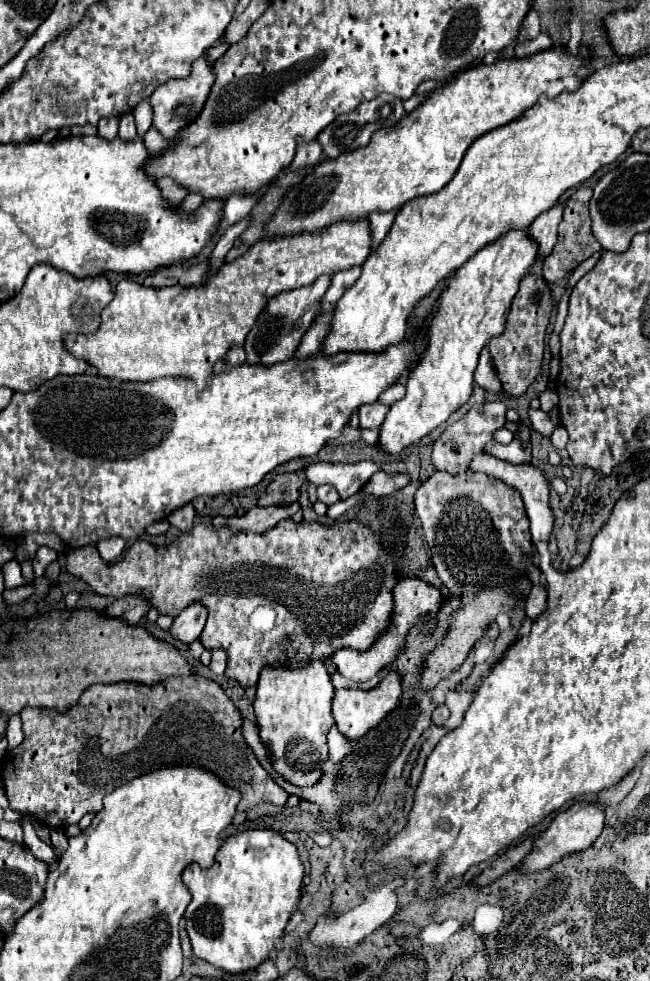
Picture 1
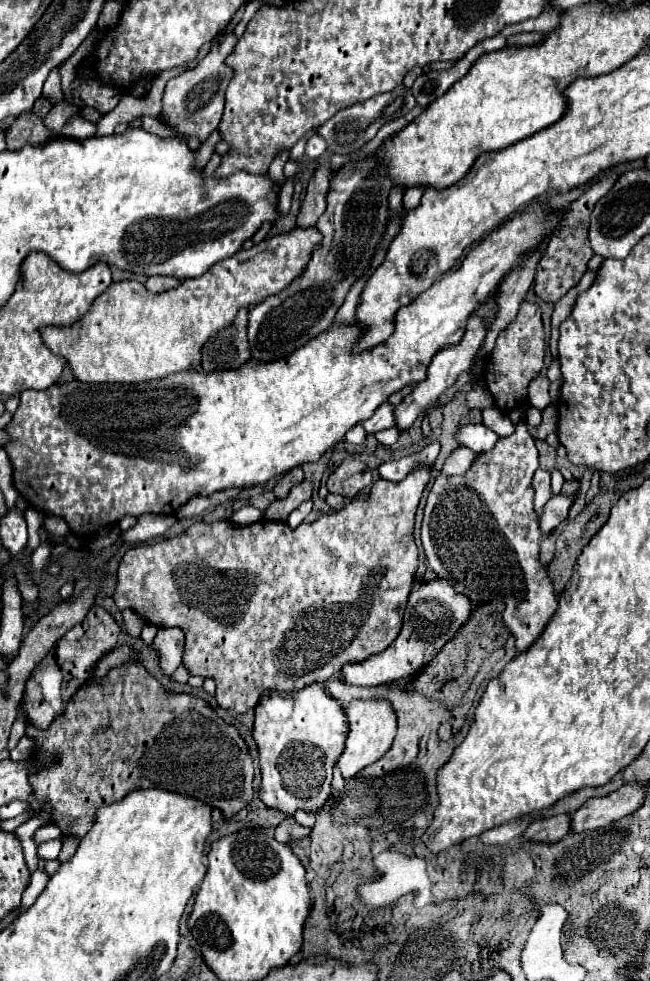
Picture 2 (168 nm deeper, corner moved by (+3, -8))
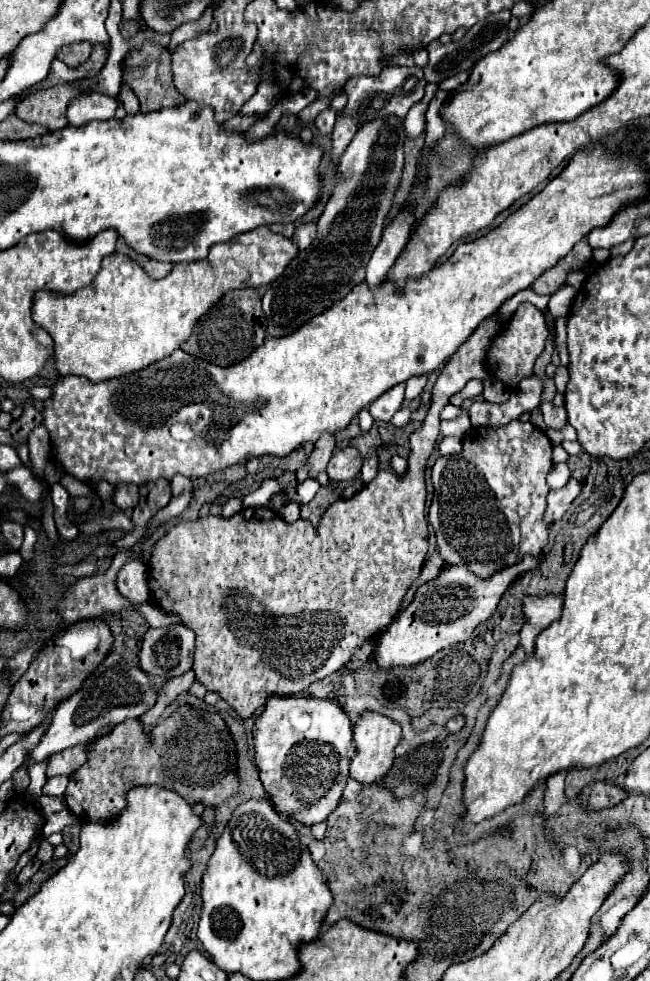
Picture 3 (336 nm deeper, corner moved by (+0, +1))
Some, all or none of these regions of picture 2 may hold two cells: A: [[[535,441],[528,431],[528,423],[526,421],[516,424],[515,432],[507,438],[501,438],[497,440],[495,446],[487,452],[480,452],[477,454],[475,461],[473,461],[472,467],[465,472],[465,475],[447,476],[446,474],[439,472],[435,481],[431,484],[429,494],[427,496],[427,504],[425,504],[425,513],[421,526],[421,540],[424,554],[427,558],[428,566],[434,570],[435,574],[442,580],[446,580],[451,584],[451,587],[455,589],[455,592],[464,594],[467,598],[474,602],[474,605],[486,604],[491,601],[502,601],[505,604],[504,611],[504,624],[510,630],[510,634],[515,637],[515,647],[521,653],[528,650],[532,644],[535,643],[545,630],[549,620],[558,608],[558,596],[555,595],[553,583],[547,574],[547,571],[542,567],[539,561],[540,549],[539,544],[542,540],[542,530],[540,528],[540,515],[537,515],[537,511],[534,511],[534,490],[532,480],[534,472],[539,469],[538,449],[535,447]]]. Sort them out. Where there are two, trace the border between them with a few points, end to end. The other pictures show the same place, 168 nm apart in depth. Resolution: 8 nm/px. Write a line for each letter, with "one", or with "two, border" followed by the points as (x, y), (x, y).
A: one

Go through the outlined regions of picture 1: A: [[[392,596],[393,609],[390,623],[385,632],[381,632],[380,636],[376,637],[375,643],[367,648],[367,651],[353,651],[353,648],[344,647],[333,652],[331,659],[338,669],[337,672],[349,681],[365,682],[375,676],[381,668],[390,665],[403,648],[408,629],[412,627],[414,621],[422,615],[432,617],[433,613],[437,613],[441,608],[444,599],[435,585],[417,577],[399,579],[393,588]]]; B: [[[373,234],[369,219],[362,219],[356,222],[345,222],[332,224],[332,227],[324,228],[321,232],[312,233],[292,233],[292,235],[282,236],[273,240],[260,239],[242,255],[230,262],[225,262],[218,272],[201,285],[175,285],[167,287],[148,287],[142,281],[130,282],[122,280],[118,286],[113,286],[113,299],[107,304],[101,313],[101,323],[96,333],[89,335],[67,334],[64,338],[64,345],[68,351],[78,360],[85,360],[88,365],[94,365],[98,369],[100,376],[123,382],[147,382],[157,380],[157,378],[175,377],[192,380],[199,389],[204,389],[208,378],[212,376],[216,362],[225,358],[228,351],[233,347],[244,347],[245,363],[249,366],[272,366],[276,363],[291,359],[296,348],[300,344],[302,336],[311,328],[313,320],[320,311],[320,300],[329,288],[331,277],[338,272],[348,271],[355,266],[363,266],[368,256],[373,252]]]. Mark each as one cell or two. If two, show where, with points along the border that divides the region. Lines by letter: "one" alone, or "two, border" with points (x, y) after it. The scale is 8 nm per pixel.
A: one
B: two, border (330, 277), (324, 274), (309, 285), (275, 295), (255, 319), (244, 340), (244, 346)

